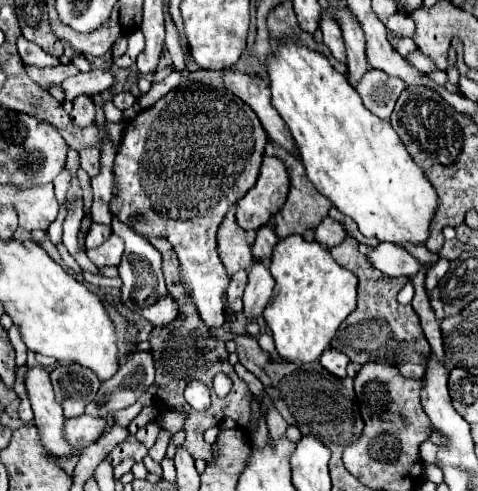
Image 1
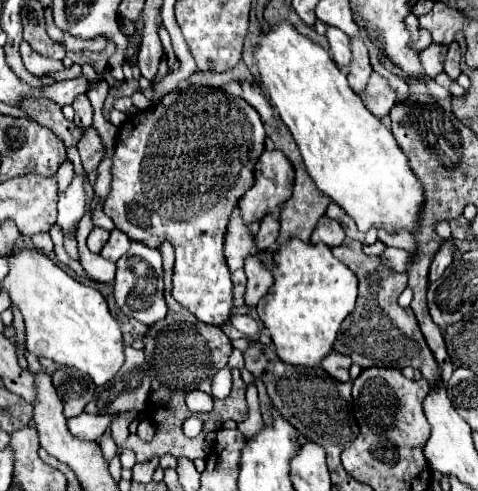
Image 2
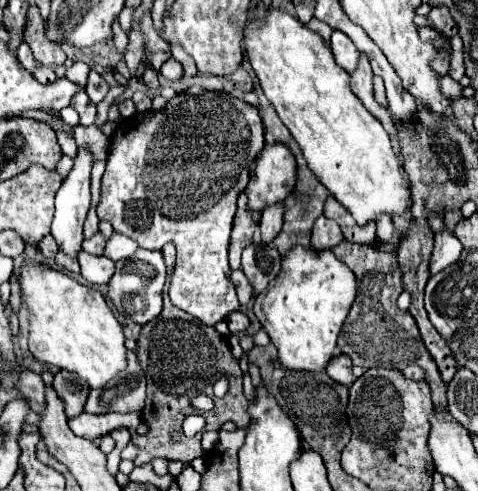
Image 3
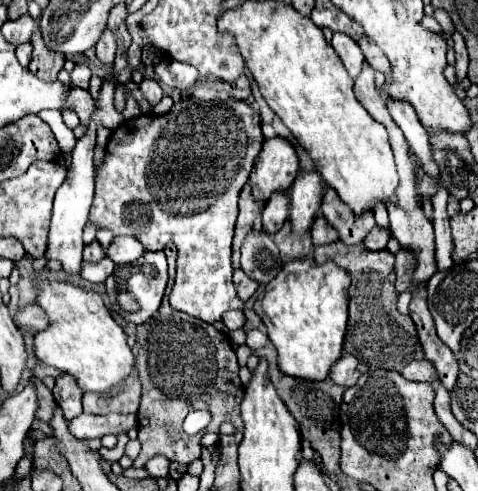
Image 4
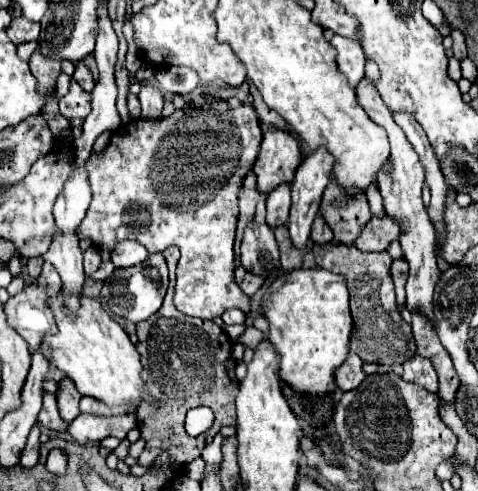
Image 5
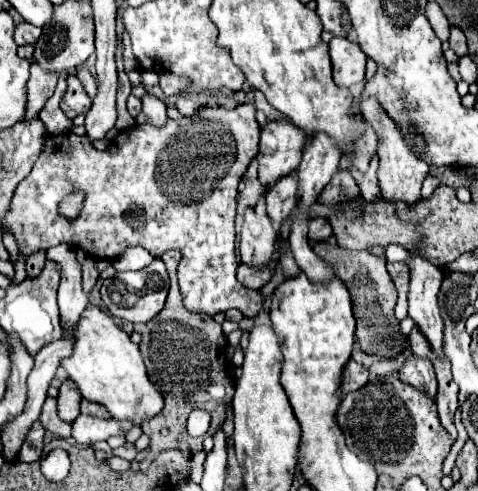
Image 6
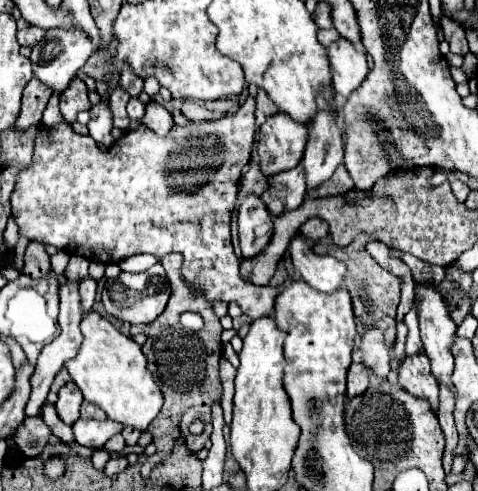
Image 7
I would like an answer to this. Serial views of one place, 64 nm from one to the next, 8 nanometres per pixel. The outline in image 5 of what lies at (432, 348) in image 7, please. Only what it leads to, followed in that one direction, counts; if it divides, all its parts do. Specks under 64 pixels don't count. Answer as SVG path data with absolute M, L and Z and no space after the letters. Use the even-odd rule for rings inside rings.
M364 78L356 86L356 96L358 96L358 104L364 108L368 118L374 124L382 126L390 140L390 156L388 156L386 164L382 166L382 170L378 172L378 188L384 198L384 208L388 210L390 216L400 220L400 224L404 228L404 234L400 236L400 244L404 250L404 260L408 260L408 264L410 264L410 276L408 276L408 284L406 284L406 306L410 312L426 316L428 322L432 326L436 326L436 316L432 316L432 292L436 288L436 280L440 278L440 268L438 268L436 256L434 256L434 226L432 226L426 206L422 204L422 198L420 198L420 192L424 186L424 176L426 176L424 166L420 164L420 158L416 156L412 144L408 144L408 138L398 128L398 124L392 118L392 112L388 112L388 108L382 104L382 98L378 96L374 84L368 78Z

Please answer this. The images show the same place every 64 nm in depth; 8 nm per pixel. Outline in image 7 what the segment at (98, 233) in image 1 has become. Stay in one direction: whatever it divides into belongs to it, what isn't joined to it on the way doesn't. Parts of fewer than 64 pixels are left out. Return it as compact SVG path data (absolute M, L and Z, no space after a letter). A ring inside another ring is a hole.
M88 276L80 284L80 298L82 298L82 314L88 314L94 306L94 296L96 296L96 282Z

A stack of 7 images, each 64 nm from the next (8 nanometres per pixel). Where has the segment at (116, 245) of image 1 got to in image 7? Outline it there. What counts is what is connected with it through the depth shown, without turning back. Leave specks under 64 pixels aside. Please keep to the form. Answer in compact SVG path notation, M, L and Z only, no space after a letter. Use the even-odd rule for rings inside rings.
M136 254L136 256L122 260L118 266L128 272L142 272L142 270L148 270L150 266L154 266L156 262L158 262L158 258L152 254Z

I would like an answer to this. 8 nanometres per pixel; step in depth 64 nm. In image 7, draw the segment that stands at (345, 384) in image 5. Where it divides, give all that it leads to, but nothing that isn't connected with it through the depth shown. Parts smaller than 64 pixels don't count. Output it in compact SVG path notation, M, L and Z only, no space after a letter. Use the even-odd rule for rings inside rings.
M352 364L350 370L348 370L348 398L354 398L354 396L360 396L364 394L368 388L368 372L362 364Z

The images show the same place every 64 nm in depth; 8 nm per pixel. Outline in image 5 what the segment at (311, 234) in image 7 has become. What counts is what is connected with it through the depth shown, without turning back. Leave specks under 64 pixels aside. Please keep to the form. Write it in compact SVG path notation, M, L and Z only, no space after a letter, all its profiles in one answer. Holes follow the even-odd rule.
M320 214L314 218L312 232L310 232L310 238L312 238L314 242L318 242L318 244L326 244L326 242L330 242L330 240L334 238L334 234L332 234L330 226L326 224L326 220L324 220Z

